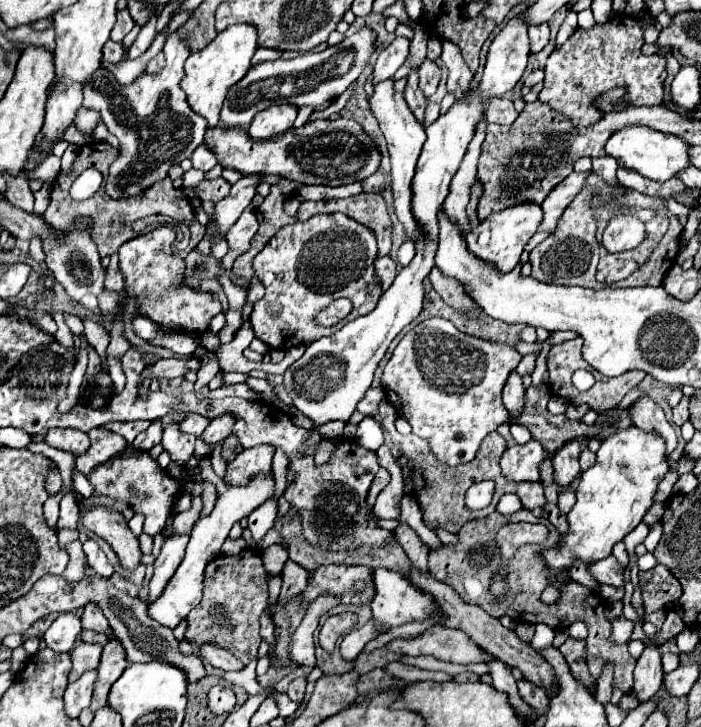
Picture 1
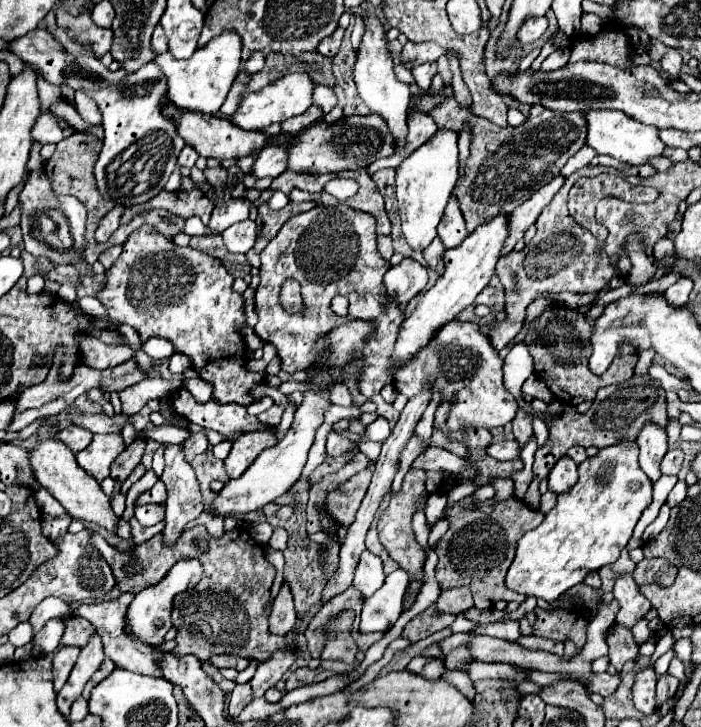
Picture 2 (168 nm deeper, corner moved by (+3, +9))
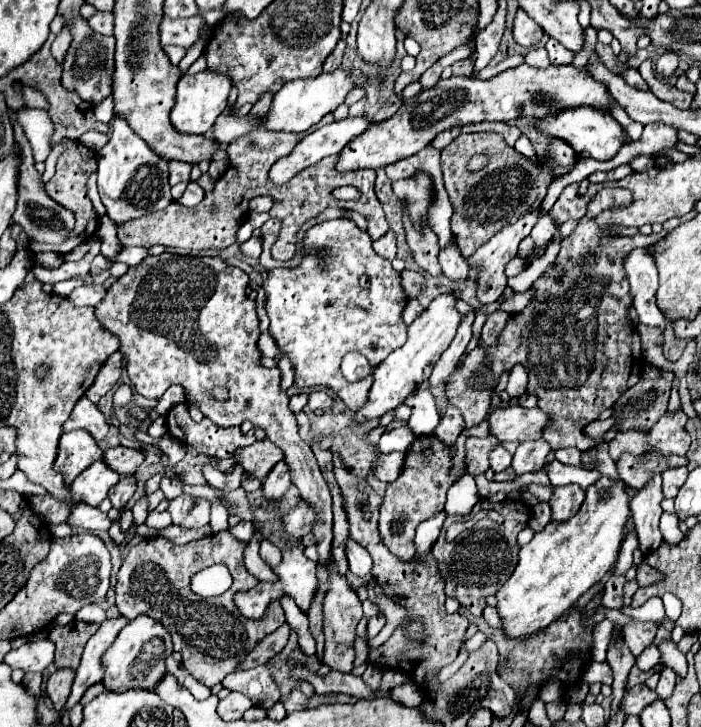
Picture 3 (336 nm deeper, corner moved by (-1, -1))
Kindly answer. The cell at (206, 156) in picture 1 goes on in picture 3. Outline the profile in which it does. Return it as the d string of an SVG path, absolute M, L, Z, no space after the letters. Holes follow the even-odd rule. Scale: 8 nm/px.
M169 162L169 184L175 186L177 182L189 182L189 172L191 172L191 164L183 164L183 162Z

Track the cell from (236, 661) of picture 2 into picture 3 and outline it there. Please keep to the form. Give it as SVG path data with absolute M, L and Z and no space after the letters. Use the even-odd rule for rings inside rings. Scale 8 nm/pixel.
M257 666L251 670L239 670L227 674L227 678L221 682L229 692L241 692L247 698L251 698L253 706L269 710L279 702L279 686L275 684L271 672L267 666Z

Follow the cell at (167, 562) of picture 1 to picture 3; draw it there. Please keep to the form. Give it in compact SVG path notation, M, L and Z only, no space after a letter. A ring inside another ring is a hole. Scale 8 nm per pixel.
M179 496L169 502L169 514L173 518L173 524L179 524L183 528L201 528L209 524L209 508L211 502L203 498L191 498L191 496Z

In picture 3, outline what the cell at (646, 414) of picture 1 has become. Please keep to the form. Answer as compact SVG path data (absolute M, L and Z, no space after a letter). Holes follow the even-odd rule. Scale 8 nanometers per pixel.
M655 474L655 478L645 486L645 490L639 490L629 504L639 536L639 550L645 556L655 552L663 542L663 536L659 532L659 518L663 514L659 506L661 500L663 500L661 474Z

